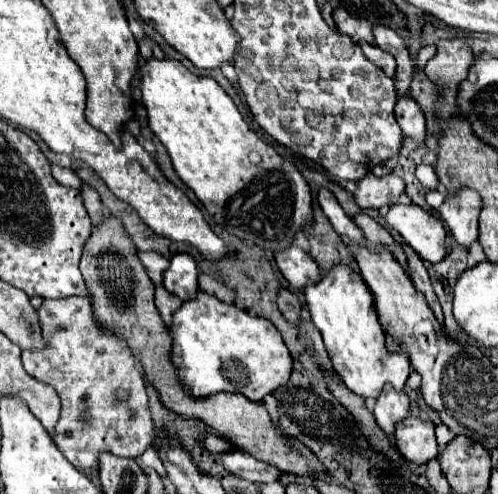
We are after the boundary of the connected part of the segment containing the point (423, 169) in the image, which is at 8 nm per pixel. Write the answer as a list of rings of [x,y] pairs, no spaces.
[[[419,165],[417,167],[417,179],[429,191],[439,189],[439,179],[437,179],[437,173],[435,173],[435,169],[431,165]]]

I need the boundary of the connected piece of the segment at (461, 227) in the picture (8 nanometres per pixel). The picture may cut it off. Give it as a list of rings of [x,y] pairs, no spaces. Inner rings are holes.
[[[461,191],[461,195],[445,195],[437,213],[449,227],[453,239],[469,249],[479,239],[477,207],[481,207],[479,195],[475,191]]]

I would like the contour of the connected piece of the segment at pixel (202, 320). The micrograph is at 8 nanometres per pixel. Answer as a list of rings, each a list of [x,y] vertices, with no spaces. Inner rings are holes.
[[[177,253],[171,259],[169,269],[163,273],[163,285],[169,293],[185,301],[173,313],[173,323],[171,323],[173,345],[171,345],[169,361],[177,369],[177,377],[181,379],[181,385],[187,391],[187,395],[195,399],[203,399],[219,391],[229,391],[229,393],[241,393],[251,401],[261,401],[267,393],[271,393],[281,383],[285,383],[285,379],[289,379],[291,355],[281,339],[281,333],[275,329],[275,325],[263,317],[249,317],[247,311],[237,309],[235,305],[227,305],[213,295],[201,293],[197,289],[197,263],[189,253]]]

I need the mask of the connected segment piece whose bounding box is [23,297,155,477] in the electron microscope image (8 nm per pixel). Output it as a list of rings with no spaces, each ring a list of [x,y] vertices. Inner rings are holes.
[[[63,297],[63,299],[43,299],[43,305],[37,311],[41,323],[41,335],[45,341],[43,349],[23,351],[25,371],[51,385],[61,399],[61,419],[55,431],[55,445],[67,457],[71,465],[83,471],[87,477],[99,475],[99,455],[113,453],[117,457],[139,457],[145,449],[153,445],[155,423],[149,409],[149,397],[145,391],[145,381],[141,371],[135,367],[129,349],[113,335],[105,335],[89,315],[89,297]],[[123,389],[129,393],[125,401],[117,399],[117,391]]]

